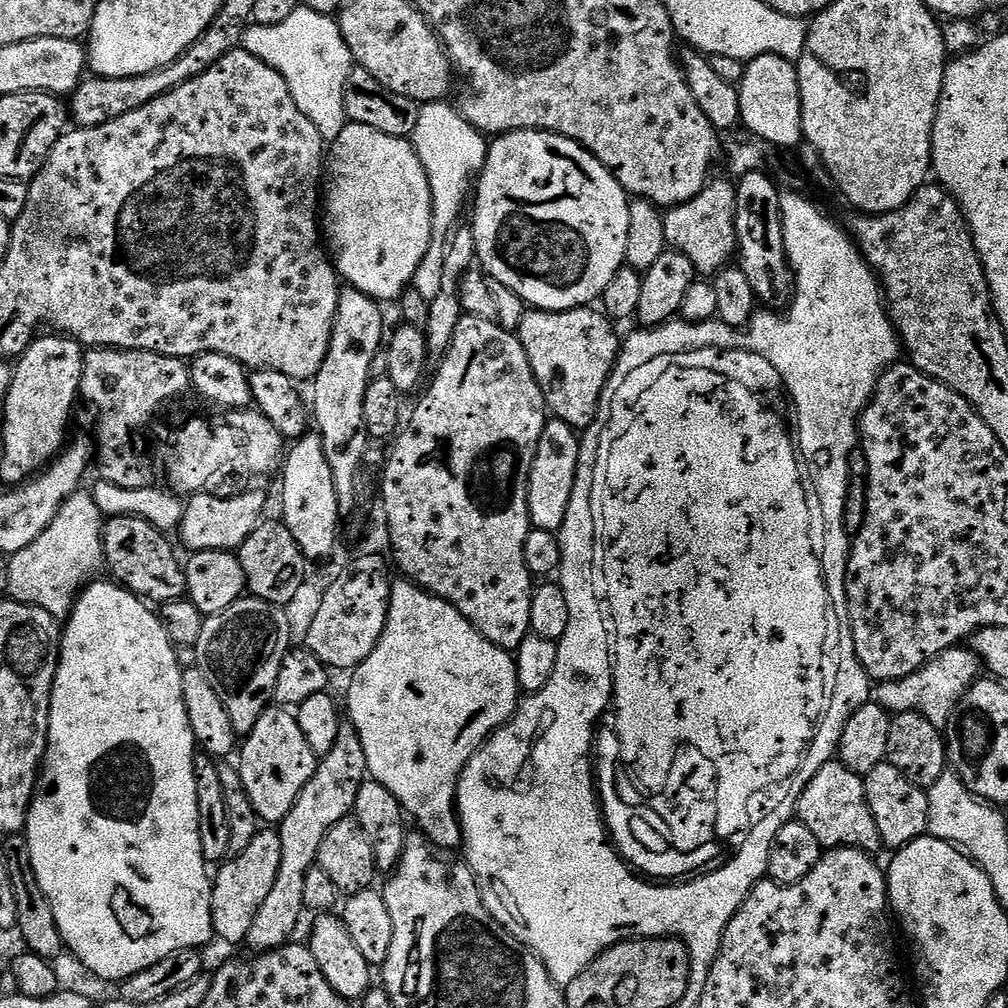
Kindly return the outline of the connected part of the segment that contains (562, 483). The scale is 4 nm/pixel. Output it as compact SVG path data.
M549 419L543 428L529 480L529 514L533 527L556 532L564 524L573 488L578 481L580 443L575 429L561 420Z

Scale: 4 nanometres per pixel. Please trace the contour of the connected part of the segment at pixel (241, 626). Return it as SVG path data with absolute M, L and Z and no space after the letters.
M241 598L220 613L209 615L202 626L202 638L198 638L194 649L194 664L206 674L222 706L226 706L237 737L249 736L258 726L258 718L273 703L278 670L282 670L282 662L294 644L292 624L284 612L278 604Z

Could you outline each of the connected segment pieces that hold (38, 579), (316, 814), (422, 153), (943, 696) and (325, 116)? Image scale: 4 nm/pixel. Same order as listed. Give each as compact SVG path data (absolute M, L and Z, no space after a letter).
M87 490L75 492L58 510L54 522L26 546L26 550L11 553L8 562L8 596L20 604L33 604L55 616L57 621L67 621L68 615L76 604L76 597L84 591L92 576L104 563L104 522L105 513L100 513L96 500Z
M350 722L341 723L334 750L319 757L314 778L306 782L302 794L298 794L298 802L294 802L290 814L286 814L286 818L278 825L282 838L282 866L278 866L274 887L270 889L270 895L266 902L262 902L250 926L246 944L253 948L253 953L281 948L295 937L292 935L300 924L300 915L306 912L302 902L302 885L306 883L306 874L310 869L317 867L318 846L322 846L322 838L326 838L331 828L353 815L358 790L367 776L366 750L362 750L362 738L358 738L356 727Z
M429 101L420 107L412 135L413 148L426 170L432 196L432 240L426 258L418 266L412 288L431 303L442 290L445 254L451 232L457 227L464 204L470 198L477 172L488 156L487 137L465 121L459 111L445 101Z
M957 646L950 650L942 650L926 666L914 670L901 680L882 680L875 685L875 703L880 704L889 714L897 712L917 712L931 722L935 728L947 729L950 718L958 706L958 702L970 690L970 686L981 679L982 665L980 659L966 646Z
M298 6L285 21L278 22L277 25L264 27L261 24L250 24L243 32L241 45L245 51L266 62L272 69L279 70L286 78L291 96L298 108L314 122L314 126L317 127L326 142L338 138L348 123L345 114L345 86L347 78L352 73L354 61L352 52L346 46L345 39L342 38L340 25L331 15Z

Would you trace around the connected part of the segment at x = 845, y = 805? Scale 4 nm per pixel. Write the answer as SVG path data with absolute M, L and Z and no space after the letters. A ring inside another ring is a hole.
M826 763L810 778L806 790L796 800L796 816L818 838L821 849L858 848L869 854L881 851L878 826L874 826L874 814L870 814L866 802L864 777L851 772L844 764Z

